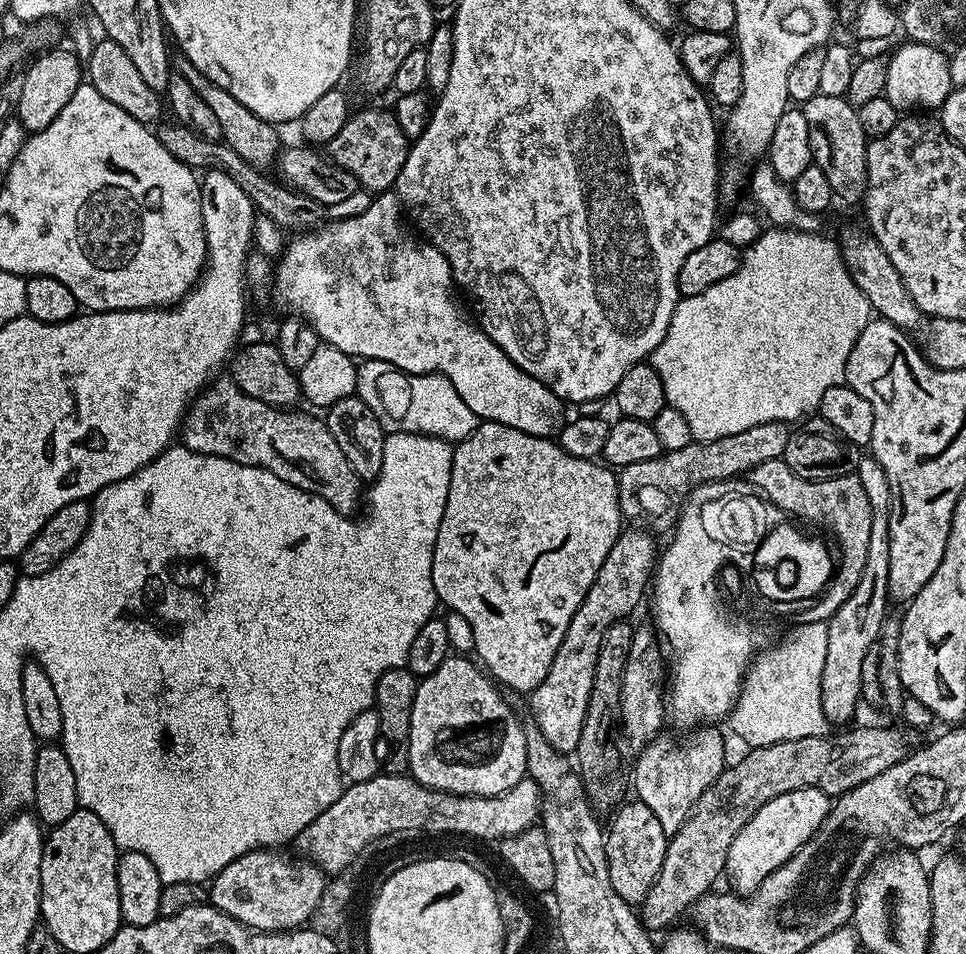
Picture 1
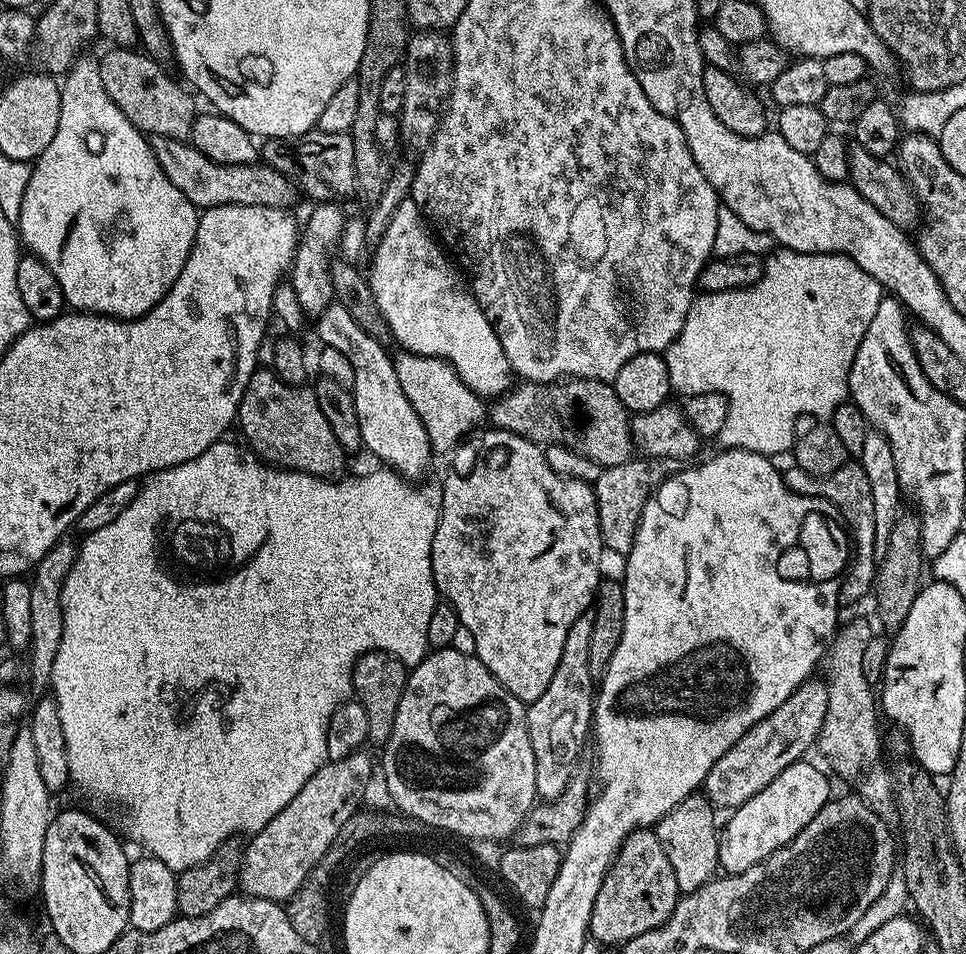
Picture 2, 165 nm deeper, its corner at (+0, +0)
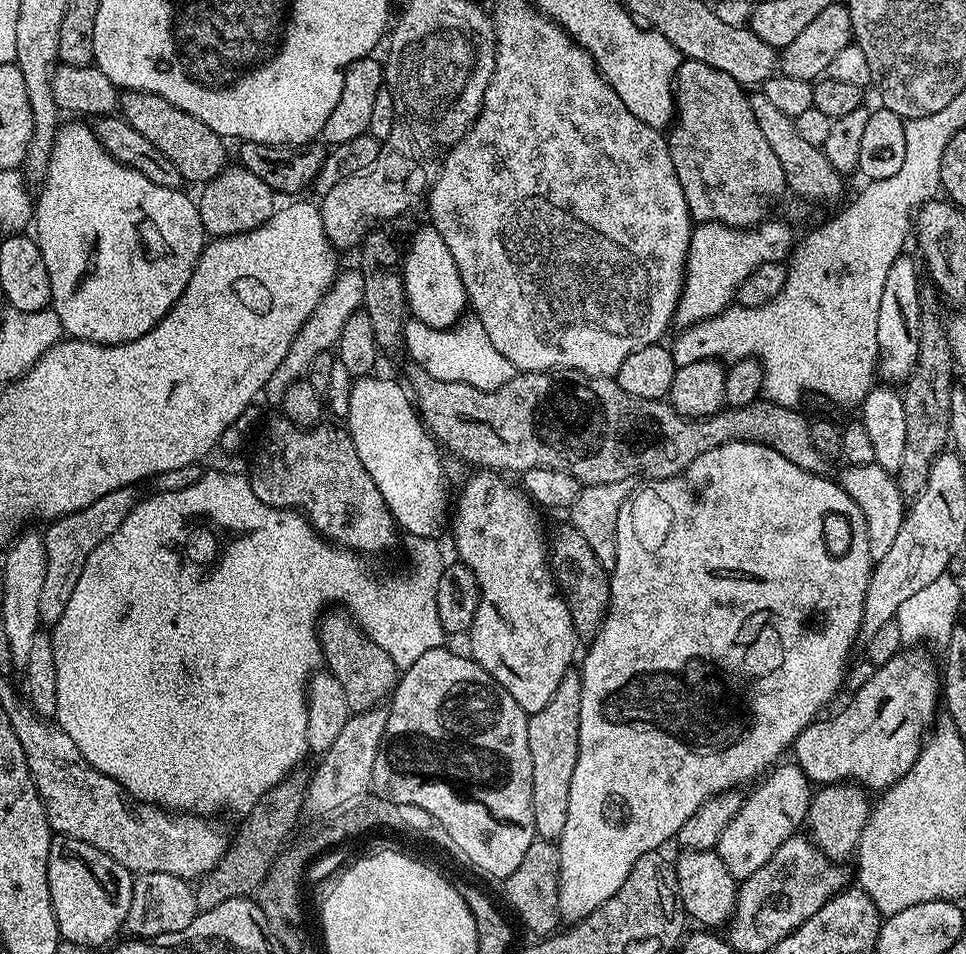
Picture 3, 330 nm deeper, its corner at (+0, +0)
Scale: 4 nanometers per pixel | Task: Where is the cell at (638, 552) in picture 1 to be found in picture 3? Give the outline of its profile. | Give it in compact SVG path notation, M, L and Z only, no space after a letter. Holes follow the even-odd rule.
M569 670L558 682L550 702L542 710L528 717L528 741L532 763L532 809L537 837L541 840L559 841L566 830L566 810L570 810L570 778L578 762L580 741L580 707L582 682L580 673Z

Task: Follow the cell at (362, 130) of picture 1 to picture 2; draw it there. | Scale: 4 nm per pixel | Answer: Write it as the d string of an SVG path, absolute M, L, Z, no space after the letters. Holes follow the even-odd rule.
M313 130L299 139L268 138L262 144L262 160L269 168L281 172L303 195L305 192L312 202L332 202L340 198L336 196L348 196L356 192L354 142L349 133L326 134Z

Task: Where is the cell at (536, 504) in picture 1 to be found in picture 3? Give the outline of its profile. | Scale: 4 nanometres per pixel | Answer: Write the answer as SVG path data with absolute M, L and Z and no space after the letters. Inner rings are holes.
M476 470L472 477L469 478L468 481L464 484L464 489L460 492L460 497L455 497L454 500L454 512L456 508L456 517L454 515L451 517L450 526L452 524L452 540L456 543L456 552L458 555L459 563L465 564L470 571L474 574L474 578L478 582L478 586L480 587L480 601L478 602L478 610L474 614L474 622L472 623L472 627L470 629L470 633L473 640L473 654L472 659L476 661L476 663L481 664L482 667L486 670L486 674L490 674L490 678L494 678L497 682L500 683L501 686L506 690L506 694L510 694L510 698L514 698L514 702L518 702L518 706L522 706L522 710L529 714L537 712L538 710L542 710L542 706L546 706L546 702L550 702L550 697L554 695L554 690L558 686L558 682L562 682L562 678L565 674L573 667L572 659L576 656L576 644L578 645L578 637L576 631L574 630L574 626L572 625L572 619L570 618L570 610L566 606L566 602L560 596L560 589L556 586L556 579L552 576L552 564L550 563L550 548L546 543L546 536L544 540L544 528L540 525L540 516L541 513L538 511L537 505L533 503L533 501L528 499L528 493L521 490L519 487L516 488L512 484L507 484L506 481L503 480L505 477L501 475L499 471L496 470Z

